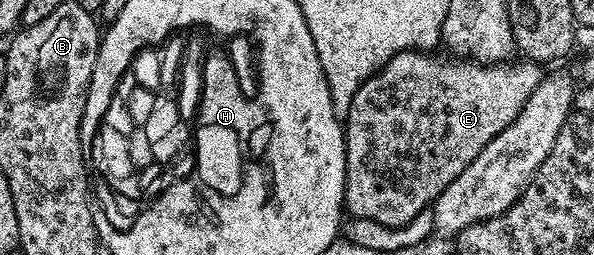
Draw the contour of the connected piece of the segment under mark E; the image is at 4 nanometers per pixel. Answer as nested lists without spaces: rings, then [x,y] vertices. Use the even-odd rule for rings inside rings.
[[[404,50],[395,55],[382,70],[371,75],[364,84],[355,92],[355,96],[349,105],[349,111],[343,116],[343,129],[345,132],[345,205],[344,209],[354,214],[354,219],[364,220],[374,226],[399,227],[408,226],[416,216],[424,210],[430,209],[438,196],[445,188],[477,156],[480,150],[499,133],[507,129],[520,110],[527,104],[528,97],[535,92],[536,86],[543,77],[542,67],[532,60],[506,60],[504,62],[494,62],[492,64],[482,64],[475,62],[471,58],[460,56],[445,56],[445,59],[436,58],[436,53],[422,52],[420,50]]]

